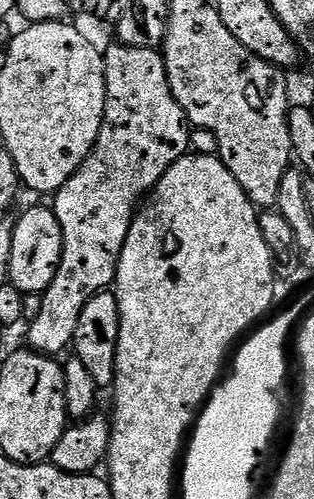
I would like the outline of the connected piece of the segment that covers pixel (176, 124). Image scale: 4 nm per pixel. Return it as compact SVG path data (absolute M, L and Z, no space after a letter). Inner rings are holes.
M117 42L111 43L112 46L109 49L108 47L105 49L104 52L104 59L106 62L106 105L104 106L104 118L102 119L102 125L100 126L100 134L96 138L96 142L94 143L94 148L92 151L90 151L90 156L87 158L86 161L84 161L81 166L78 168L77 172L74 173L74 177L67 182L63 188L59 188L56 195L53 197L52 201L52 207L54 209L54 213L56 214L56 218L60 222L60 230L62 231L62 257L60 258L60 266L56 270L56 278L52 278L52 282L47 286L45 292L41 293L42 298L42 305L40 306L40 314L36 314L36 318L32 321L29 321L28 327L30 328L26 332L26 336L28 339L30 339L29 347L33 349L35 352L41 352L43 356L49 356L51 358L57 357L59 354L57 352L62 352L71 347L74 342L74 335L76 334L76 326L80 322L80 314L84 310L84 306L88 306L88 302L90 301L95 294L98 292L105 292L107 289L113 285L114 282L114 276L116 273L118 273L118 259L120 258L120 254L122 253L122 247L124 246L124 242L128 238L128 230L130 229L130 223L133 222L134 217L136 215L136 209L139 207L138 199L145 197L147 193L149 193L156 185L158 184L158 180L165 174L165 172L168 170L168 166L172 166L174 163L176 163L179 158L181 158L184 155L187 155L188 149L190 147L190 133L191 129L188 127L188 121L186 119L186 115L184 114L184 110L181 108L181 106L178 105L176 102L176 98L172 94L172 90L170 89L170 83L168 82L168 74L166 73L166 62L162 58L161 51L155 50L153 48L137 48L136 46L128 46L127 44L119 44Z

